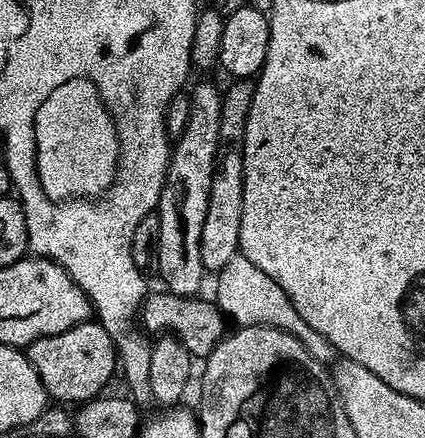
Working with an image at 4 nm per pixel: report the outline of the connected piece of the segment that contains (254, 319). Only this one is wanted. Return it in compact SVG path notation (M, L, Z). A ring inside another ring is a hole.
M241 254L236 256L233 266L228 266L218 273L217 280L219 285L215 288L216 297L214 296L217 307L224 317L231 319L232 316L236 325L248 328L276 328L293 334L299 339L301 346L305 346L305 350L309 350L309 354L313 354L313 358L317 358L325 366L336 359L337 353L329 338L325 338L325 334L317 334L317 330L309 327L305 318L301 318L297 310L293 310L293 302L289 302L285 290L281 290L281 286L277 286L277 282L269 278L269 274L257 270L257 266L249 262L249 258Z

